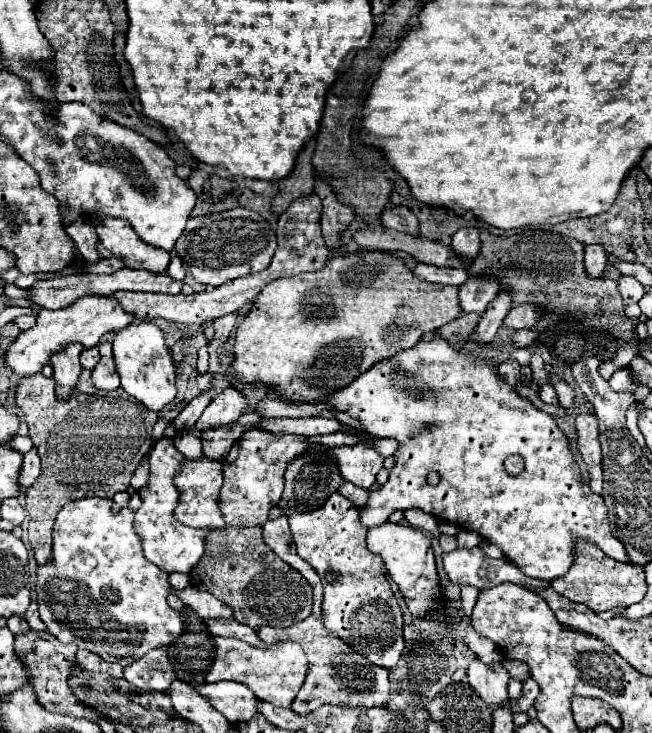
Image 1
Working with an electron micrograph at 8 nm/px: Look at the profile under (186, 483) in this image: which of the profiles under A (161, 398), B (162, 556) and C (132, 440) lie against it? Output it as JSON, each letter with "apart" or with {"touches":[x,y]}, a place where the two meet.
{"A":"apart","B":{"touches":[178,500]},"C":"apart"}

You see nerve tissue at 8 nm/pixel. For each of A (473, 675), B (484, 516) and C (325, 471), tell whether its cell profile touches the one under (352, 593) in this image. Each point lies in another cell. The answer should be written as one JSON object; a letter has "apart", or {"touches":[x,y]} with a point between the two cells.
{"A":"apart","B":{"touches":[360,520]},"C":{"touches":[316,508]}}

